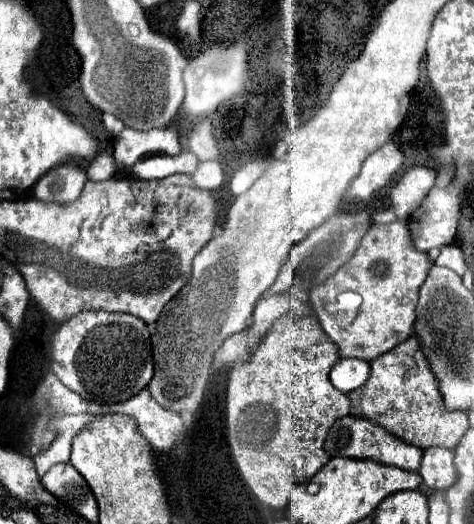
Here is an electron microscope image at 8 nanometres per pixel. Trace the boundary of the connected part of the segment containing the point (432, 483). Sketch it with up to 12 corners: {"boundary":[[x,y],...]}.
{"boundary":[[428,447],[420,475],[426,489],[448,489],[458,471],[454,451]]}

